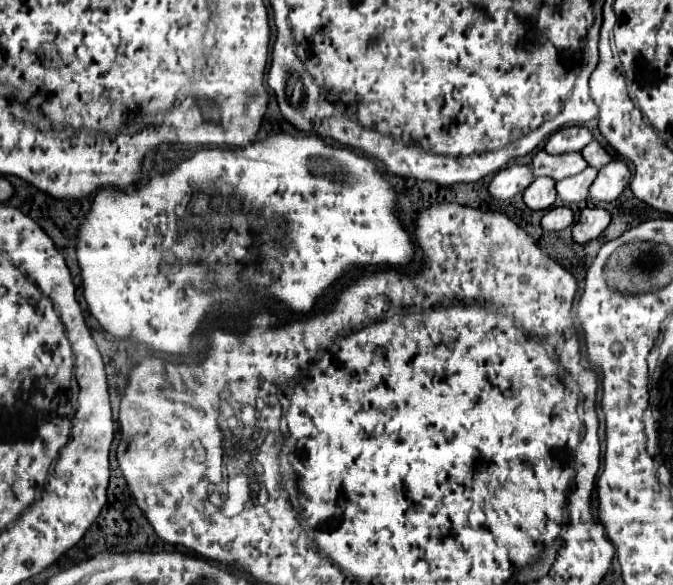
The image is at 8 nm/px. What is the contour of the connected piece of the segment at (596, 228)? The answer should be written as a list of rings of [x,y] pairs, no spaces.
[[[586,207],[582,209],[572,229],[572,237],[578,243],[588,243],[600,237],[608,225],[610,225],[610,211],[606,211],[604,207]]]

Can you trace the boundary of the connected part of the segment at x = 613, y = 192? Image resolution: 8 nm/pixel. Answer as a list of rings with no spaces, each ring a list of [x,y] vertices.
[[[614,159],[604,169],[600,169],[596,181],[590,187],[590,195],[594,201],[614,201],[622,195],[624,187],[630,183],[630,169],[626,161]]]

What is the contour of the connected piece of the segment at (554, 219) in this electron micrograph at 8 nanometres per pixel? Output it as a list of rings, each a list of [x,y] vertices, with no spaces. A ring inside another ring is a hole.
[[[554,205],[548,209],[548,213],[542,217],[542,227],[548,231],[560,231],[572,225],[574,211],[566,205]]]

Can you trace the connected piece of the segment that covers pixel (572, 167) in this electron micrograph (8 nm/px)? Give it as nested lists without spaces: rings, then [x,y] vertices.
[[[540,149],[532,159],[532,167],[534,167],[534,175],[538,175],[538,177],[544,175],[544,177],[552,177],[554,181],[560,181],[564,177],[572,177],[572,175],[584,171],[588,167],[588,163],[580,155],[580,151],[552,155],[552,153],[546,153],[544,149]]]

